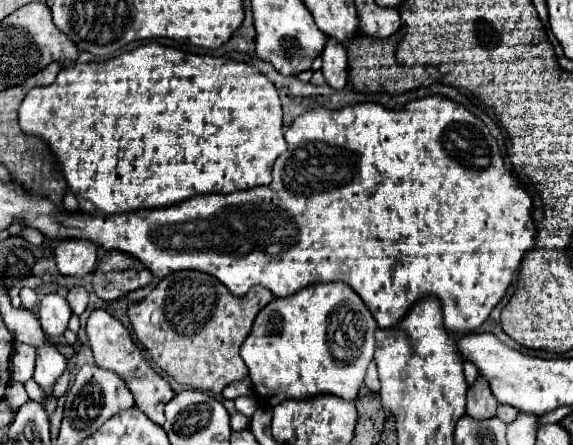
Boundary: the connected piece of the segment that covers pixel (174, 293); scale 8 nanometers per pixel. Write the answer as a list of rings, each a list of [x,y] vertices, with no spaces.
[[[173,271],[171,275],[163,277],[157,287],[151,289],[147,297],[135,301],[127,307],[127,317],[131,321],[133,333],[147,353],[147,357],[159,367],[163,373],[173,377],[177,383],[189,385],[193,389],[209,391],[219,395],[229,383],[239,381],[247,375],[247,367],[239,355],[239,347],[251,331],[255,315],[273,299],[273,293],[265,287],[251,287],[251,291],[243,297],[231,295],[231,291],[219,283],[219,279],[201,273],[201,271]]]

